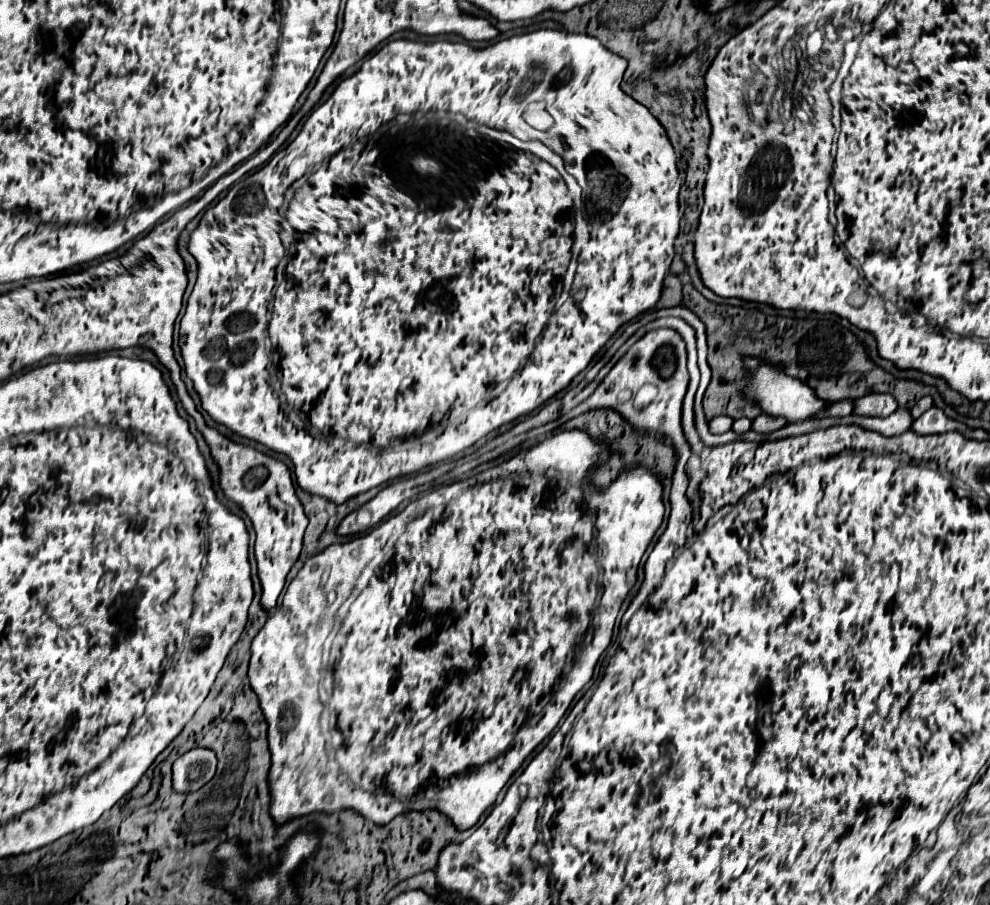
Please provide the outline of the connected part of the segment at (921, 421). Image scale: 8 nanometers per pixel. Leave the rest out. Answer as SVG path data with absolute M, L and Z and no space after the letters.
M931 406L923 416L919 416L911 428L917 434L943 434L949 430L959 430L961 434L965 434L965 424L945 416L945 412L937 406Z

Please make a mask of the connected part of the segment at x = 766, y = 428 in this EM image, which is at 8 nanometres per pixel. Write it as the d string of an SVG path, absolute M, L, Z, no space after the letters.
M759 414L753 424L751 424L751 430L753 432L759 432L759 434L769 434L781 426L785 426L787 422L783 418L771 418L771 416L765 416L765 414Z

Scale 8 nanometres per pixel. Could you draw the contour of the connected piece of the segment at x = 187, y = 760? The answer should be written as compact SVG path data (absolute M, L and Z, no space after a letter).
M193 748L173 764L173 790L189 794L205 786L217 770L217 756L209 748Z

